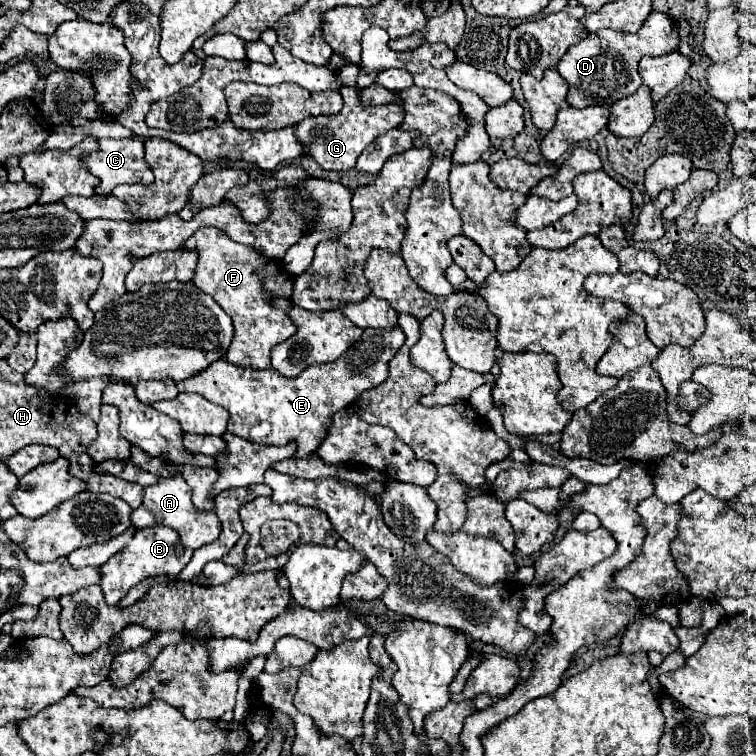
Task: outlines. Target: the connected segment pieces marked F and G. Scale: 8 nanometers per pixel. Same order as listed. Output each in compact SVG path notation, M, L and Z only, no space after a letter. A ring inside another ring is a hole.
M202 226L196 230L182 248L198 252L198 268L192 278L194 286L210 294L234 322L234 338L226 360L236 366L252 366L256 370L268 368L272 346L288 340L296 332L296 324L290 320L288 312L276 310L276 306L268 302L268 294L276 294L276 298L290 298L294 278L280 270L280 266L278 272L272 272L276 266L272 260L264 258L252 246L230 240L228 234L214 226Z
M342 86L340 94L344 98L344 108L334 116L312 116L304 118L304 122L296 124L296 138L304 146L304 156L314 158L324 170L350 170L354 168L362 150L376 140L380 134L396 128L402 124L404 108L400 104L386 104L386 106L370 106L362 108L358 100L358 90Z

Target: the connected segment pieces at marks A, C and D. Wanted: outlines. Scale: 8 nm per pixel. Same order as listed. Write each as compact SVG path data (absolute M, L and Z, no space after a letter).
M174 474L170 478L158 478L156 486L144 488L144 502L130 516L132 526L136 526L136 528L146 528L150 524L170 526L172 530L178 532L180 544L190 550L196 550L200 546L214 542L220 536L220 520L214 512L198 510L190 500L190 492L192 492L190 486L184 482L184 478L180 474Z
M100 138L98 148L94 152L88 152L84 156L84 164L92 176L100 180L100 192L98 194L110 194L118 184L152 184L154 174L148 162L144 160L144 144L142 140L134 138Z
M652 12L636 34L624 34L616 30L600 30L568 48L564 58L558 62L556 70L568 82L570 90L566 102L574 108L604 106L610 108L614 102L634 94L642 80L638 76L638 62L644 56L662 56L678 48L680 36L674 22L660 12Z

